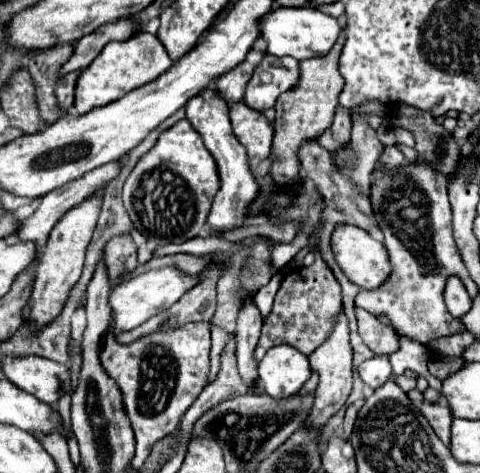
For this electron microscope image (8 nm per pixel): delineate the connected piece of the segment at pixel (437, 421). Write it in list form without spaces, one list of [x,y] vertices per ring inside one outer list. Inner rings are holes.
[[[423,401],[421,405],[421,413],[425,415],[425,419],[431,423],[433,431],[439,435],[439,439],[449,445],[449,429],[451,429],[451,413],[449,413],[449,407],[447,405],[441,405],[441,403],[429,403],[429,401]]]

